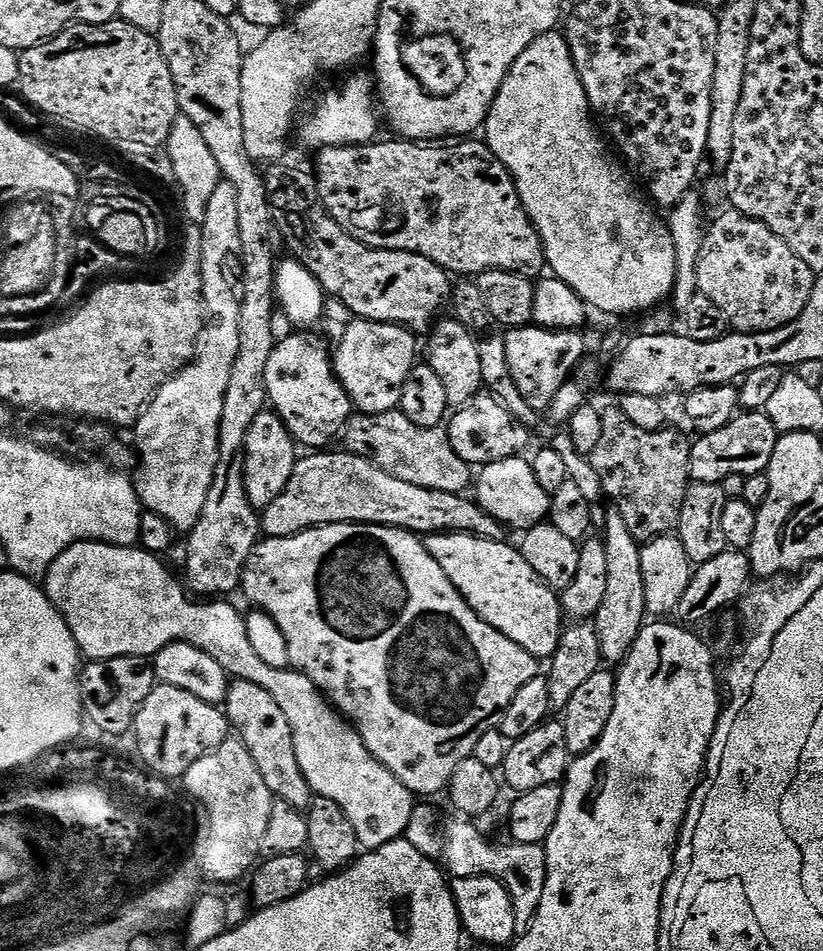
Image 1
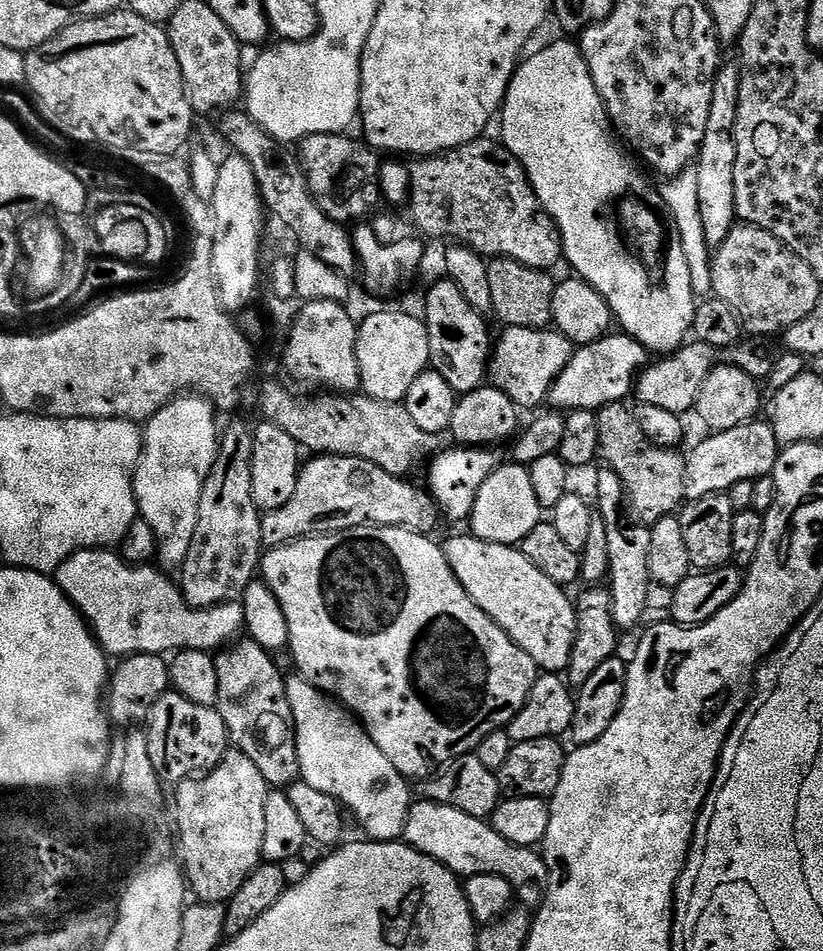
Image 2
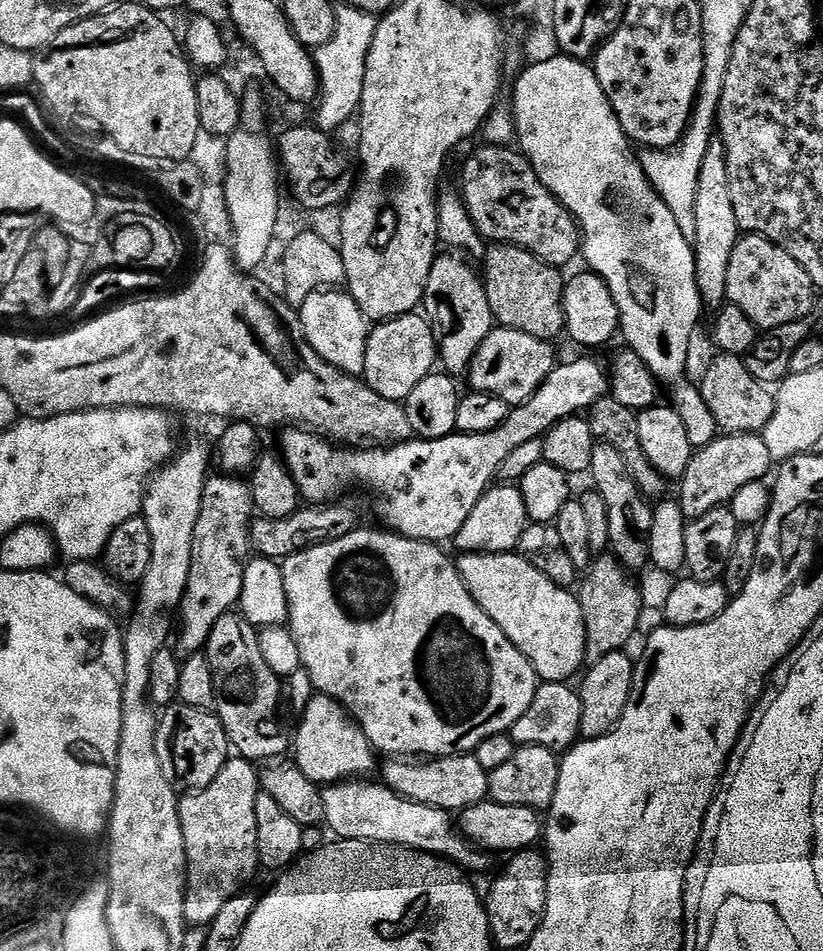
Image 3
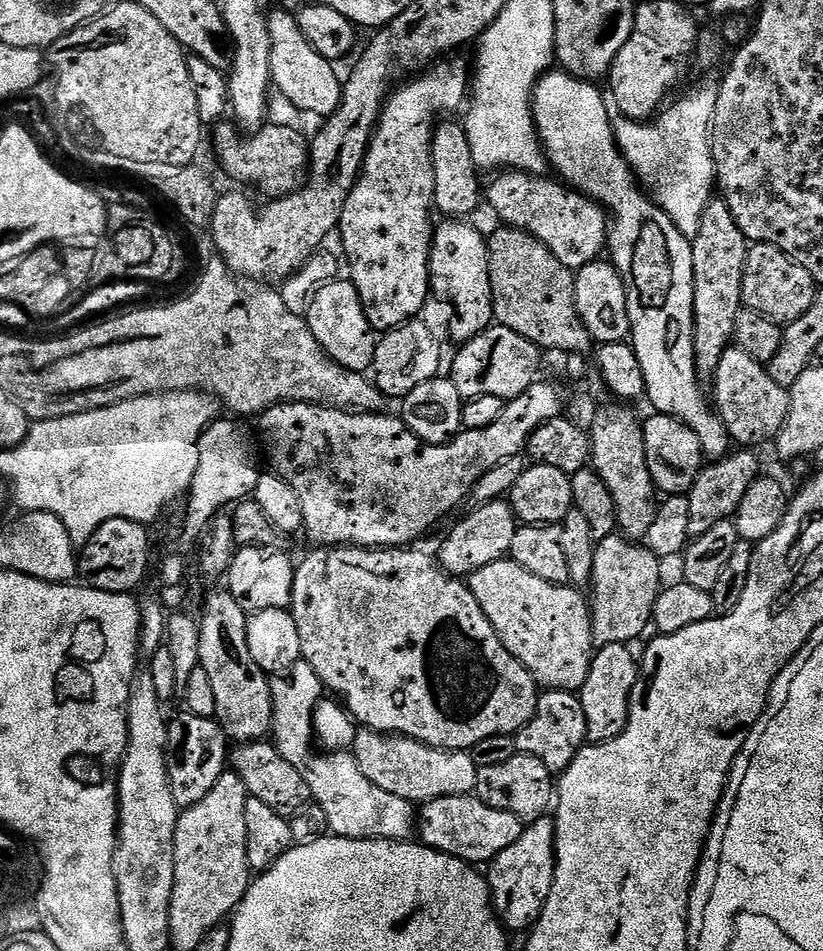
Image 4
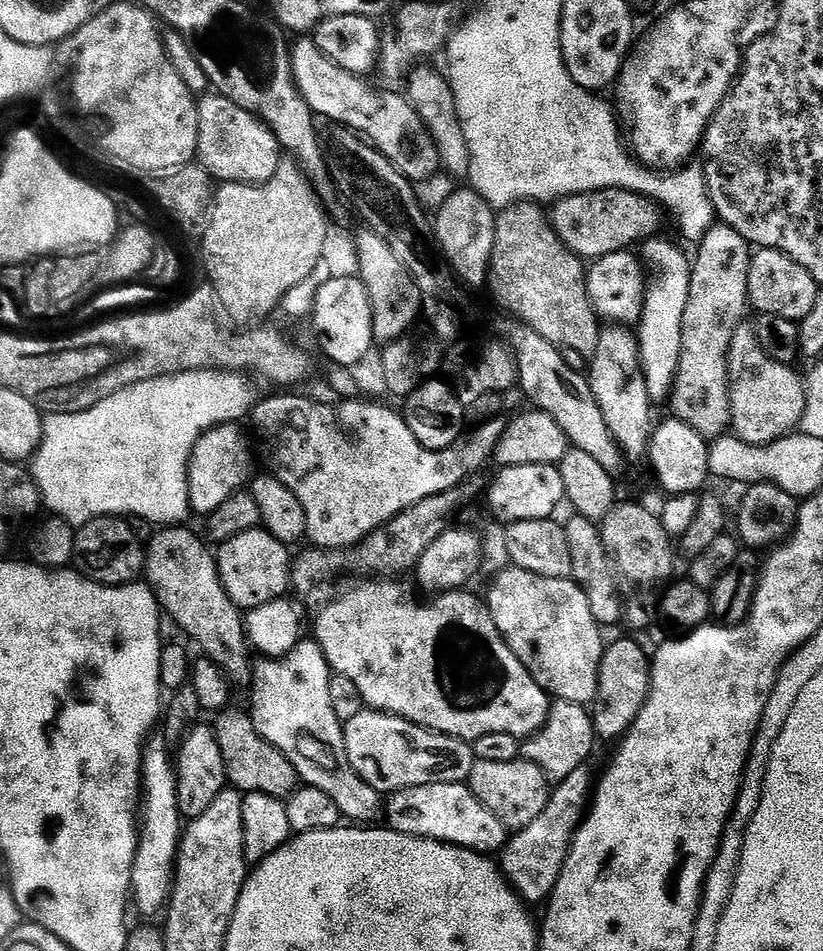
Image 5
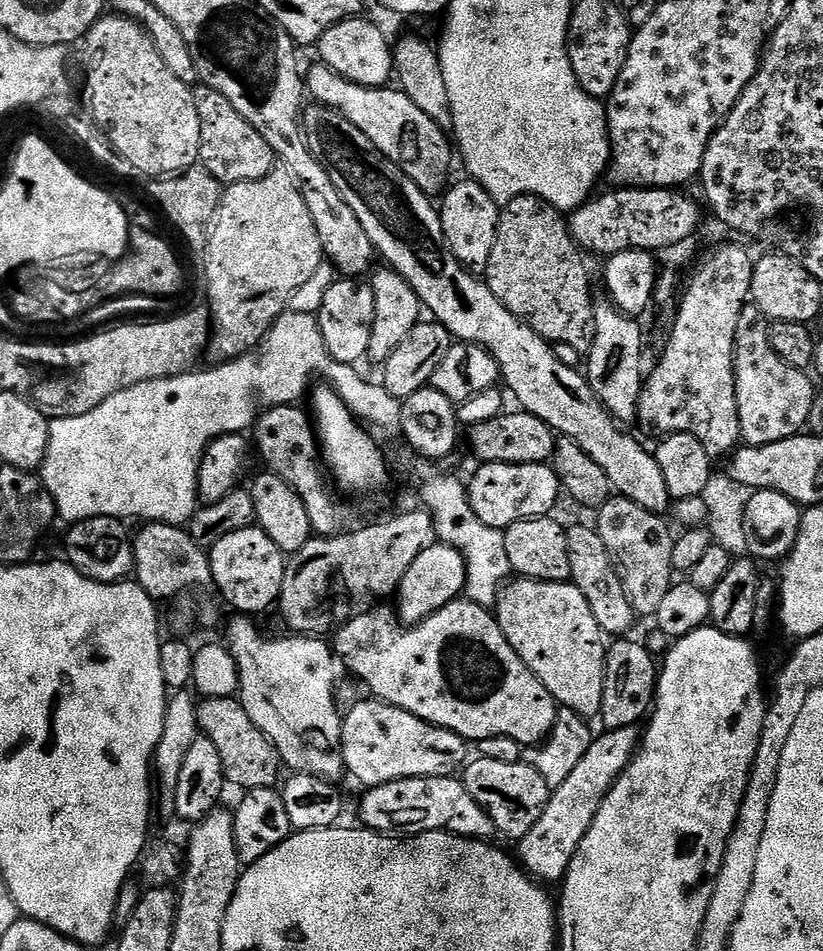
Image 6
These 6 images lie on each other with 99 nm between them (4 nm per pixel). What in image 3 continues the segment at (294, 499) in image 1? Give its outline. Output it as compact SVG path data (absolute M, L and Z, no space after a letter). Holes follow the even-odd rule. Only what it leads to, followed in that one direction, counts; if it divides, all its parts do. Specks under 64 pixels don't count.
M329 502L304 506L292 516L278 518L277 520L253 519L249 530L251 551L257 557L265 560L282 562L287 556L292 556L296 552L313 548L319 544L325 544L331 540L337 540L346 534L355 532L358 527L356 512L350 505L344 503Z

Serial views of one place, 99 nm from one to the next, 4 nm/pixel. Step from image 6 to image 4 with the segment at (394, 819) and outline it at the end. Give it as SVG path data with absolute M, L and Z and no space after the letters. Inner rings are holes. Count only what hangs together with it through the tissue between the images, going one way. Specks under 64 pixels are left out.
M443 796L423 805L418 812L418 836L429 848L437 848L451 856L468 861L473 866L487 865L506 846L518 842L524 832L525 821L514 814L494 810L494 806L483 804L479 796Z

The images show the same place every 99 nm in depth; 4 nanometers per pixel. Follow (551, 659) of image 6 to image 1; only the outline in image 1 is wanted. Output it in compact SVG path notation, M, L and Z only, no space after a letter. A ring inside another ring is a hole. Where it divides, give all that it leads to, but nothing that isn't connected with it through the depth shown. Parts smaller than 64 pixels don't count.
M461 532L432 534L426 543L434 562L446 570L446 578L494 630L506 634L510 642L518 642L537 661L547 661L556 653L566 627L559 595L530 570L530 562L522 558L519 547L511 548L504 540L483 540Z

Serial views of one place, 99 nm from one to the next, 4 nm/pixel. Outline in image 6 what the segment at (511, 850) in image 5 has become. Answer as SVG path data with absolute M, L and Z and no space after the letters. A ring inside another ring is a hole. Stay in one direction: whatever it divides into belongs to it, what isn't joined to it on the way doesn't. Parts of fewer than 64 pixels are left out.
M639 727L613 732L604 730L601 733L601 736L599 733L593 739L590 750L586 750L586 755L571 772L570 778L566 778L562 786L551 789L546 810L542 810L542 818L534 825L534 830L530 830L530 834L518 842L518 863L537 882L548 885L555 880L556 883L563 881L582 838L586 838L586 830L590 830L609 790L628 769L629 762L636 757L642 739Z

